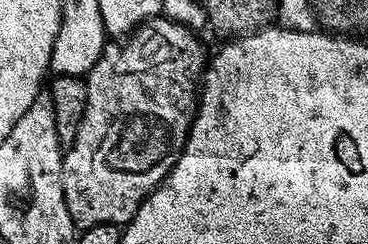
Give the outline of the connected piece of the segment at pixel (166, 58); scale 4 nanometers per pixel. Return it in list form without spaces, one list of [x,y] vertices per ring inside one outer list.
[[[159,16],[143,22],[123,46],[107,45],[100,60],[85,75],[86,107],[74,143],[62,156],[62,191],[72,220],[82,228],[112,224],[122,228],[136,216],[140,204],[176,164],[194,122],[196,95],[208,61],[193,29]]]

